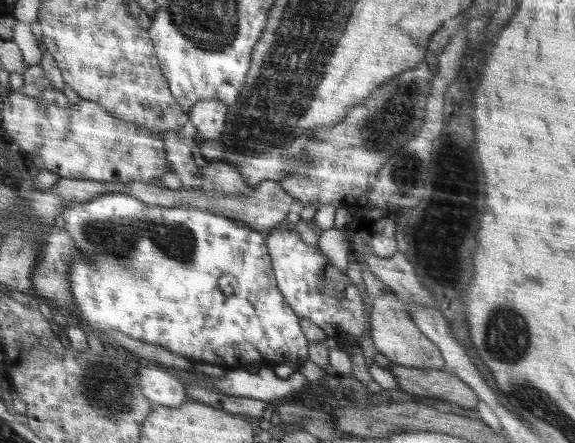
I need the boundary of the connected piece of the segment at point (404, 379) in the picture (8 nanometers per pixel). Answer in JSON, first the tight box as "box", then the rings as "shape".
{"box":[386,363,480,409],"shape":[[[391,363],[386,366],[386,369],[395,376],[399,389],[414,397],[437,396],[472,409],[480,401],[470,386],[467,386],[459,377],[451,376],[451,370],[446,368],[419,369]]]}

